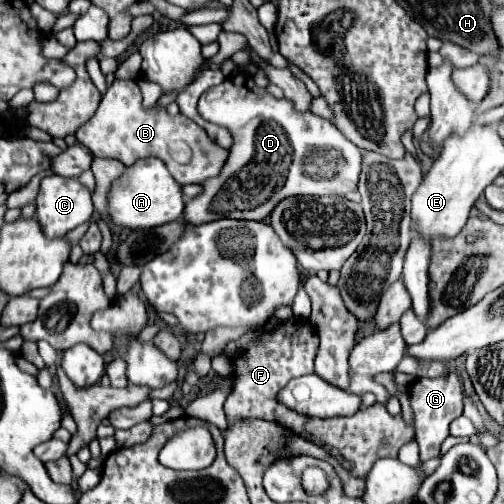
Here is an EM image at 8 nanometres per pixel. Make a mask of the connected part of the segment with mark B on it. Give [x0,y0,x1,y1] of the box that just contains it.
[76,80,230,186]

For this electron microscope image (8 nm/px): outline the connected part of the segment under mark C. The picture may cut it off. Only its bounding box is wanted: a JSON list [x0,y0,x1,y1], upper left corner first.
[36,174,94,238]

